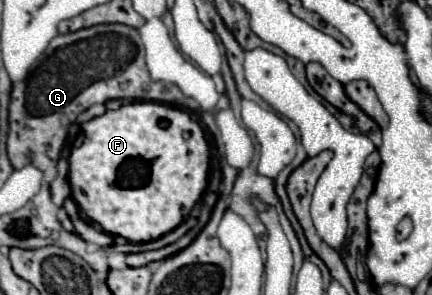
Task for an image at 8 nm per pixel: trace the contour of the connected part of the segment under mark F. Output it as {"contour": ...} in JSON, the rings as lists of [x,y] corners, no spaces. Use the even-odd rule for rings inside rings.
{"contour":[[[132,102],[84,122],[82,130],[86,138],[82,146],[70,154],[68,182],[78,206],[88,218],[98,222],[104,232],[130,242],[156,240],[174,230],[202,196],[208,182],[210,146],[202,126],[182,108],[160,102]]]}

